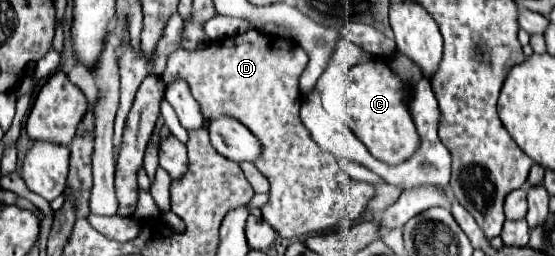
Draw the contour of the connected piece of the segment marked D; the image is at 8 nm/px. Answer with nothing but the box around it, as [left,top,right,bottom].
[161,30,375,238]

